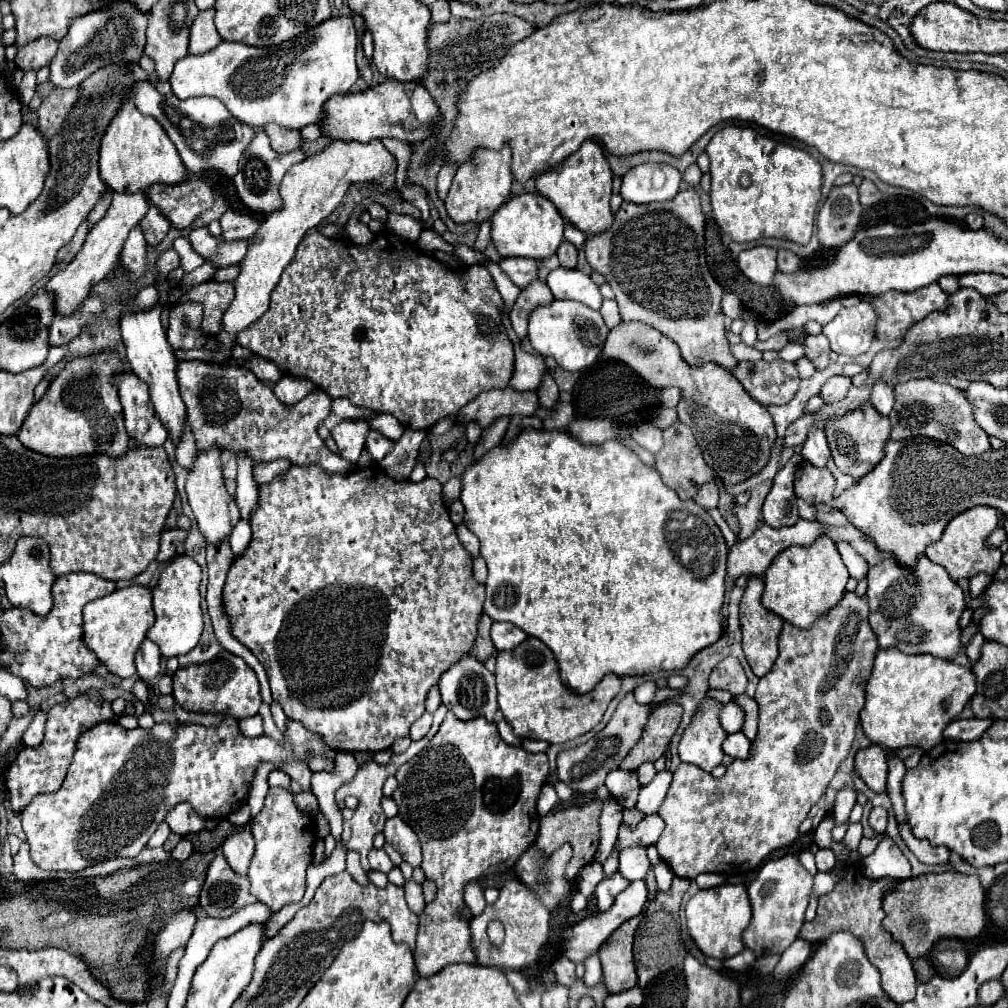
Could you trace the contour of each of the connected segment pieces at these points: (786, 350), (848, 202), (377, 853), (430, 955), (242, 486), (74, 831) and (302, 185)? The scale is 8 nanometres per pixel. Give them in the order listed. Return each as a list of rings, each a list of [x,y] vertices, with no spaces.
[[[789,342],[787,346],[783,346],[779,350],[779,358],[781,360],[789,360],[789,362],[795,362],[795,360],[803,358],[803,354],[805,354],[805,346],[797,344],[797,342]]]
[[[855,184],[835,186],[817,214],[823,248],[841,248],[861,228],[861,204]]]
[[[375,848],[369,852],[369,864],[371,864],[373,870],[385,872],[385,874],[389,874],[389,870],[393,868],[393,862],[387,856],[387,852],[385,850],[375,850]]]
[[[449,710],[439,732],[429,742],[425,750],[421,750],[413,760],[399,766],[397,770],[397,790],[393,792],[393,800],[397,802],[399,816],[415,830],[423,846],[423,872],[425,876],[437,884],[437,898],[425,906],[419,916],[419,934],[415,948],[415,964],[419,976],[433,976],[443,970],[447,964],[457,962],[475,962],[475,952],[471,948],[471,932],[469,920],[461,918],[459,912],[465,906],[463,888],[483,876],[505,872],[513,868],[519,856],[533,846],[539,830],[539,814],[535,810],[535,802],[541,786],[549,774],[549,764],[545,752],[531,754],[523,748],[509,746],[501,740],[497,726],[487,722],[485,718],[475,718],[469,722],[459,720]]]
[[[241,458],[237,462],[239,466],[239,474],[237,474],[237,494],[235,494],[235,500],[239,504],[239,510],[241,510],[241,518],[243,520],[249,520],[251,512],[257,508],[257,500],[259,500],[259,486],[257,482],[253,480],[253,474],[251,474],[251,468],[249,462],[245,462],[245,458]]]
[[[225,716],[225,722],[219,728],[203,728],[195,724],[155,724],[151,730],[125,730],[119,724],[101,722],[81,734],[77,752],[73,756],[61,790],[53,794],[35,796],[33,802],[21,814],[33,862],[43,870],[79,872],[87,866],[117,856],[133,858],[145,848],[155,828],[179,802],[189,802],[203,818],[225,818],[247,800],[253,772],[259,762],[267,760],[275,766],[283,760],[303,762],[307,750],[313,750],[315,754],[323,754],[327,758],[335,758],[335,750],[329,750],[329,746],[325,746],[325,742],[319,736],[305,730],[305,726],[295,720],[287,720],[285,746],[279,746],[265,734],[259,738],[243,736],[239,732],[237,720],[233,720],[231,716]]]
[[[371,140],[367,144],[361,142],[331,142],[325,150],[307,156],[303,162],[291,166],[281,184],[281,200],[283,208],[269,214],[265,222],[259,226],[253,238],[247,240],[249,248],[245,258],[241,260],[241,272],[235,284],[235,298],[221,320],[221,332],[215,336],[217,350],[175,350],[179,360],[203,360],[213,364],[227,364],[231,360],[233,346],[237,346],[237,334],[259,320],[269,308],[269,296],[277,286],[281,272],[293,260],[297,244],[307,234],[307,230],[315,228],[323,222],[343,200],[345,192],[351,184],[363,182],[381,182],[385,188],[395,186],[395,158],[387,152],[381,140]]]

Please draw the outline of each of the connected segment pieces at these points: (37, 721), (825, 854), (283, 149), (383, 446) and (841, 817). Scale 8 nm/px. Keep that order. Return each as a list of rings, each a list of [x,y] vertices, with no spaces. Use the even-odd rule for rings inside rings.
[[[37,712],[35,714],[35,718],[33,718],[33,722],[29,724],[29,728],[25,730],[25,734],[21,736],[21,740],[23,740],[23,744],[25,746],[37,746],[41,740],[43,740],[43,730],[45,730],[45,712]]]
[[[819,849],[815,854],[815,863],[817,870],[829,872],[835,866],[835,854],[833,854],[833,850]]]
[[[263,126],[263,132],[269,136],[271,140],[271,148],[277,154],[287,154],[291,150],[301,148],[301,136],[297,130],[281,130],[279,126]]]
[[[371,428],[369,434],[367,434],[367,440],[365,440],[365,450],[367,450],[369,458],[379,464],[379,462],[385,458],[385,454],[393,448],[393,444],[395,444],[395,442],[391,442],[391,440],[385,438],[381,432],[377,432],[377,430]]]
[[[843,786],[839,792],[837,792],[837,798],[835,798],[835,816],[837,816],[837,824],[845,822],[849,818],[849,812],[851,808],[855,806],[855,790],[849,788],[849,786]]]

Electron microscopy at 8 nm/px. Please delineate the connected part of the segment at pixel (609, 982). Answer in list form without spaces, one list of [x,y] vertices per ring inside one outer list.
[[[635,916],[621,924],[599,950],[603,982],[609,992],[623,992],[637,984],[637,972],[633,964],[633,936],[639,922],[641,916]]]

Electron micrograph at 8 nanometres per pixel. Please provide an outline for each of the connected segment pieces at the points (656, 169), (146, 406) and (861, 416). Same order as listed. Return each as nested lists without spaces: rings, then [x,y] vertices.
[[[641,164],[623,176],[621,196],[633,204],[671,200],[681,186],[681,172],[667,164]]]
[[[121,374],[115,378],[119,388],[125,428],[129,436],[137,440],[137,444],[145,446],[163,446],[167,440],[165,426],[161,426],[161,418],[157,418],[153,404],[149,402],[149,386],[137,378],[137,374]]]
[[[863,404],[861,410],[853,410],[839,420],[829,420],[825,434],[837,468],[843,474],[849,474],[855,480],[859,480],[865,476],[865,472],[871,472],[871,466],[877,460],[883,458],[885,442],[889,440],[889,434],[891,434],[891,424],[889,424],[889,418],[877,414],[877,410],[873,410],[871,404]]]

